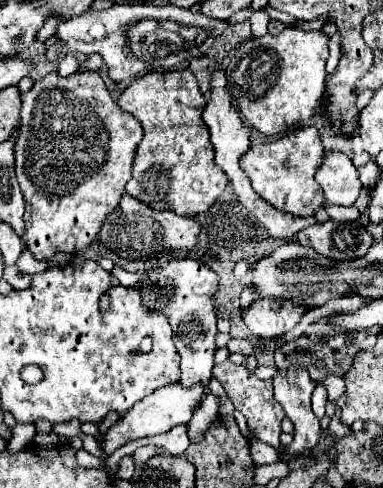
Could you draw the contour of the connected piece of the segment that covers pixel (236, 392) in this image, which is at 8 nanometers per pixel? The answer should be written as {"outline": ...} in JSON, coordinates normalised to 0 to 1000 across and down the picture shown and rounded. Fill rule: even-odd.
{"outline":[[[587,738],[582,746],[567,746],[556,754],[556,770],[582,787],[598,820],[608,832],[645,857],[645,869],[661,885],[661,893],[713,918],[734,918],[728,889],[734,889],[734,861],[744,857],[739,836],[723,828],[713,816],[713,779],[676,779],[671,770],[655,764],[655,758],[608,746],[603,738]]]}

